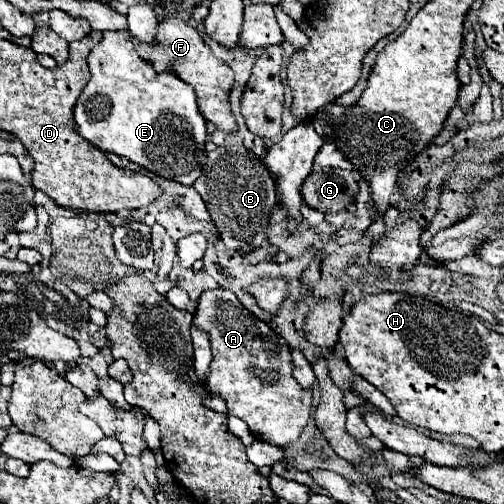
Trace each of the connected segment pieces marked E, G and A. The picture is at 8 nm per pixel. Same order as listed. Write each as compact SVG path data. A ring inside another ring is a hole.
M133 5L129 7L129 29L127 31L111 31L105 33L103 41L99 41L93 51L89 53L89 69L91 79L87 81L83 93L79 95L75 107L73 107L73 121L77 125L77 133L95 145L99 151L115 153L119 157L125 157L127 161L159 175L165 179L175 179L183 185L193 185L193 181L201 175L201 165L205 161L205 133L207 123L203 121L201 113L197 111L197 95L191 89L191 85L179 81L173 77L175 73L167 71L157 75L147 61L137 57L137 51L133 49L131 39L137 37L145 43L155 43L155 31L157 31L157 17L151 11L149 5Z
M335 167L311 171L299 189L303 201L323 213L343 211L349 203L355 201L357 191L359 185L353 173Z
M227 289L205 291L197 303L193 323L211 337L213 361L207 385L227 401L229 413L243 419L261 441L277 447L297 441L311 417L313 395L293 379L291 349L285 339L253 317Z

